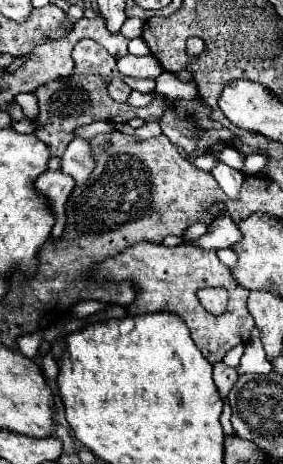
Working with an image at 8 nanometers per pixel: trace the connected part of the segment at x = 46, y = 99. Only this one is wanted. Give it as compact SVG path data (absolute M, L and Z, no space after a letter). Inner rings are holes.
M82 39L74 47L72 57L76 61L74 77L48 81L38 91L34 91L34 95L38 97L38 105L40 105L40 115L34 119L34 121L40 123L40 127L36 129L36 135L38 135L40 141L44 141L48 145L52 155L60 157L64 153L66 145L72 141L72 131L76 127L80 127L80 125L88 125L88 123L94 123L94 121L126 123L126 121L130 121L134 117L142 117L144 121L156 121L164 113L164 97L162 95L156 95L156 99L150 105L146 105L146 107L132 107L128 103L112 101L112 97L106 91L106 81L100 79L98 65L96 65L96 69L92 67L94 49L90 49L90 67L86 69L86 39Z

